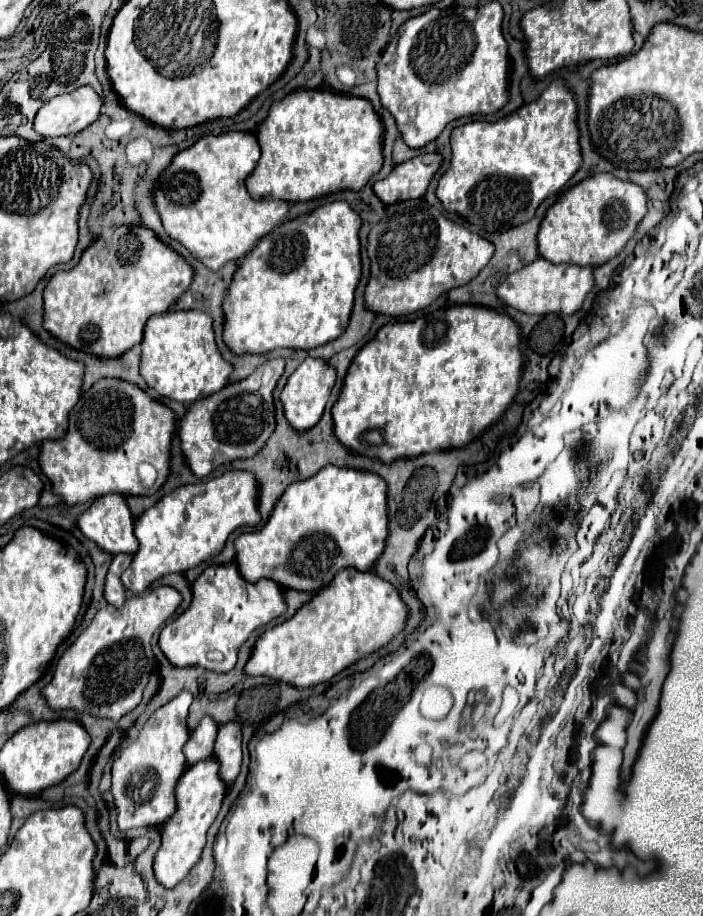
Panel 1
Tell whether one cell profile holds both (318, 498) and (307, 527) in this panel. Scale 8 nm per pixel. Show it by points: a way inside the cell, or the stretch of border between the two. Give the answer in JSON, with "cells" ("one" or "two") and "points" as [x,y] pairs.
{"cells":"one","points":[[307,523]]}

